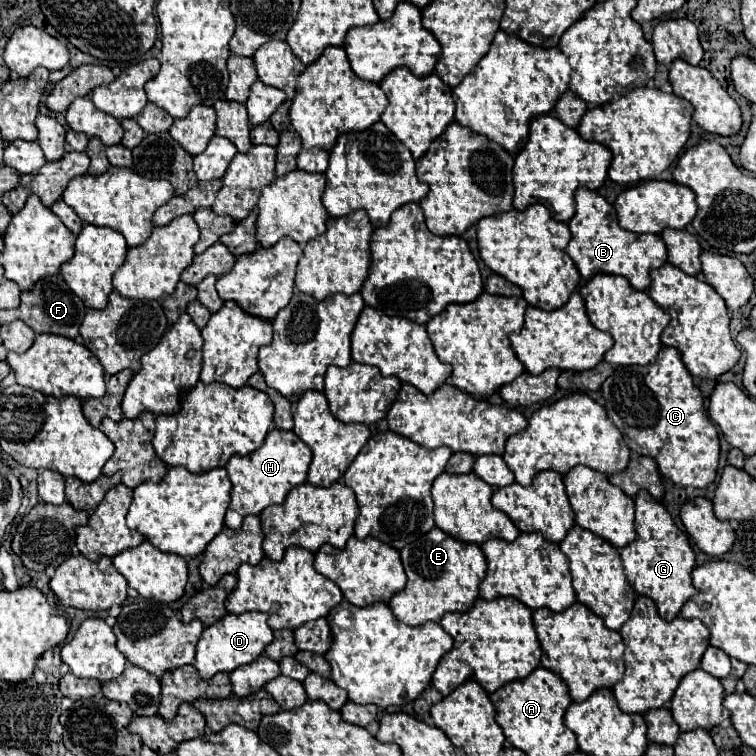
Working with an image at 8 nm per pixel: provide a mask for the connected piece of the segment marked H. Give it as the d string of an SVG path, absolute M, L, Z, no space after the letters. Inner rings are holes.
M276 428L268 432L264 444L256 452L248 456L232 456L226 464L232 482L232 500L226 512L226 526L236 530L248 514L260 514L272 504L282 504L294 486L306 482L310 460L312 450L298 440L294 432L280 432Z

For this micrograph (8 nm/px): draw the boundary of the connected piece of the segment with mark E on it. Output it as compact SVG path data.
M432 528L420 540L404 546L400 550L400 556L408 576L408 584L404 592L392 596L388 606L394 616L408 626L440 622L440 618L448 612L468 612L468 608L472 608L478 598L478 586L488 570L480 546L460 542L444 534L440 528Z

